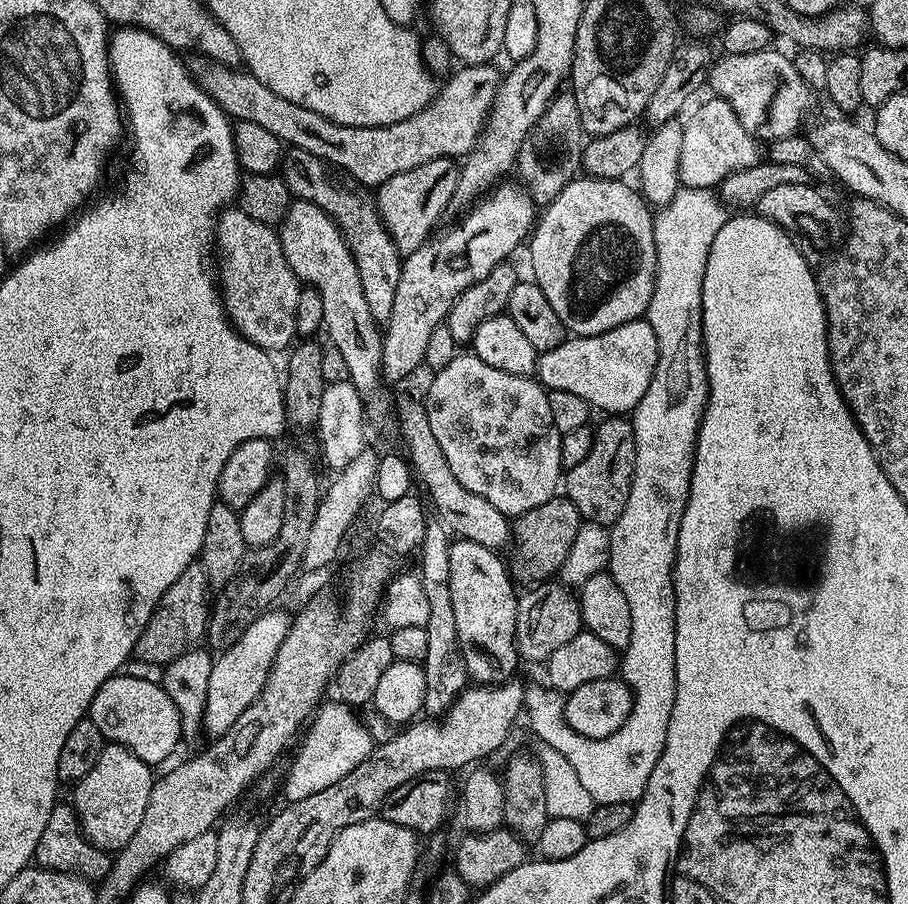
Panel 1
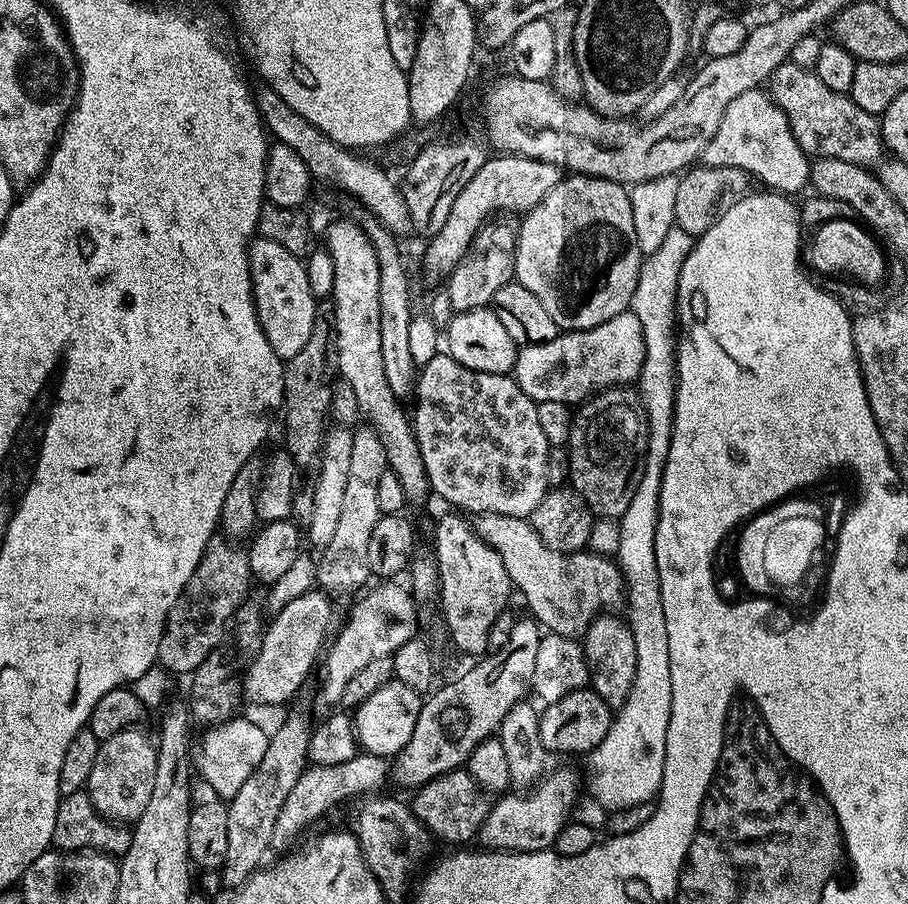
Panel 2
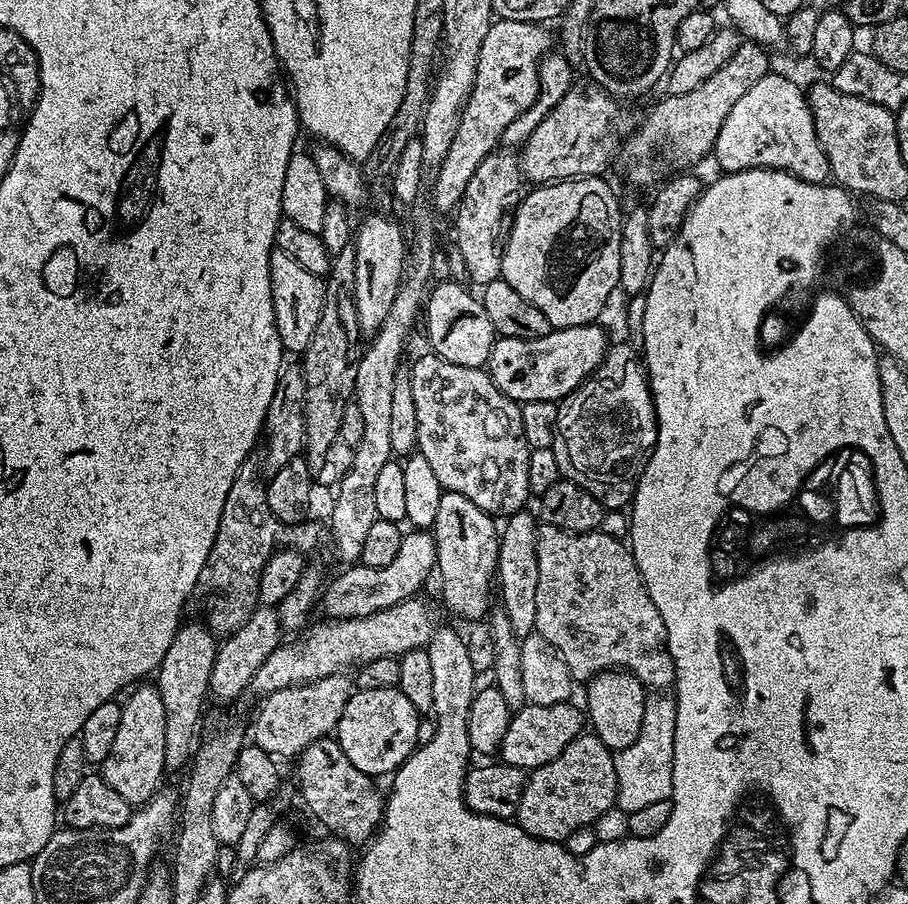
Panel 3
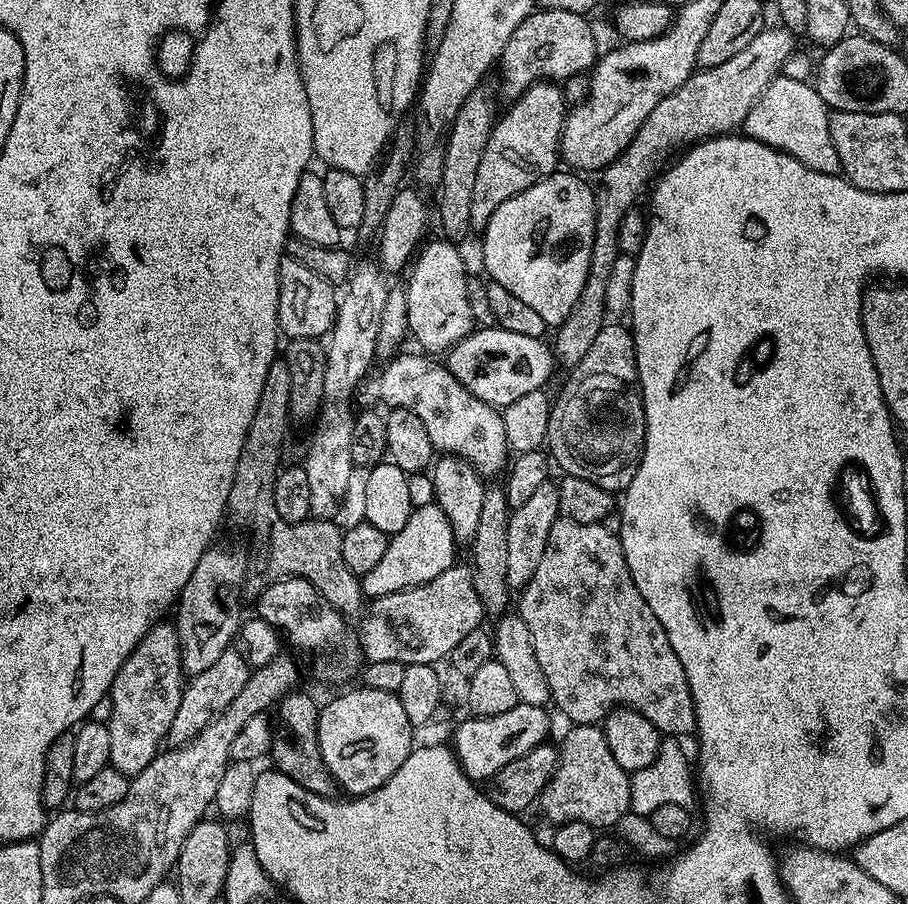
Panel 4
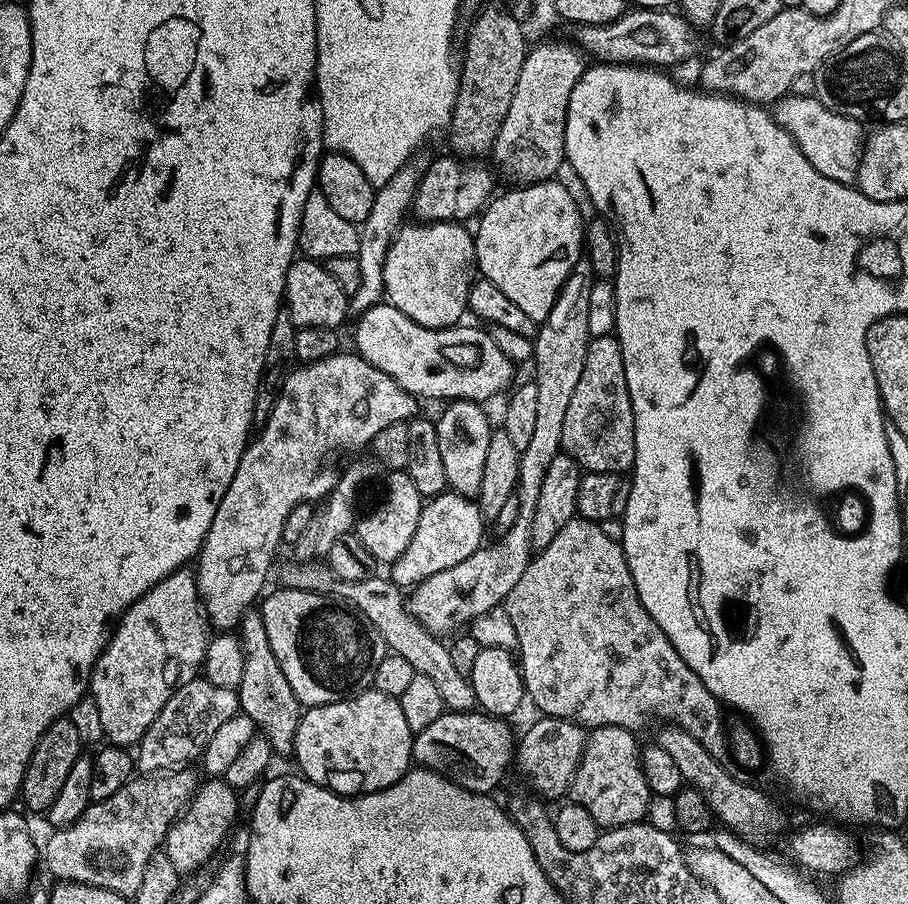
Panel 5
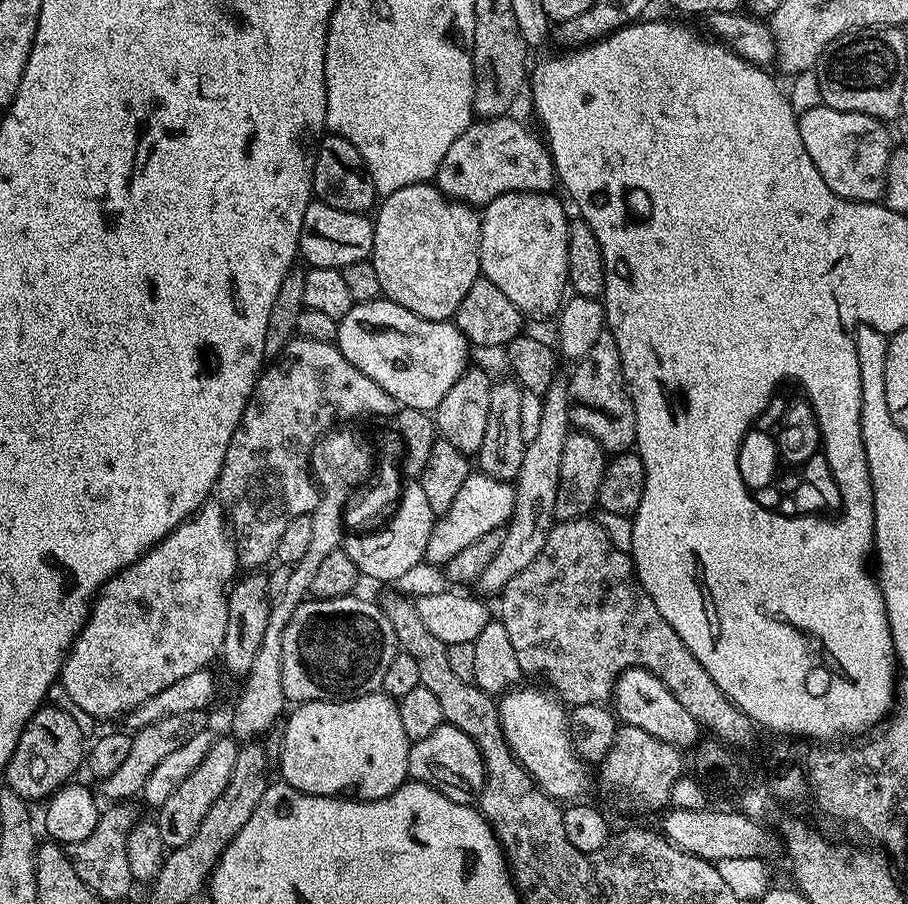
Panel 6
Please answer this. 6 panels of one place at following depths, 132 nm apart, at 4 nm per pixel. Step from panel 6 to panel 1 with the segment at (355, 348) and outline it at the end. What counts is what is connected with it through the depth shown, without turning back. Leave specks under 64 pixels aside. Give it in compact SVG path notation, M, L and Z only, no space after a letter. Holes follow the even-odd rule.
M647 319L631 320L622 326L614 326L614 330L606 330L602 334L594 334L593 336L572 336L566 338L558 346L554 346L554 350L549 352L541 352L538 356L535 375L541 384L548 390L566 390L570 394L578 394L578 398L582 398L593 409L601 408L604 414L628 414L633 408L638 406L638 402L642 398L642 394L646 394L646 390L650 386L650 378L654 378L654 366L658 366L658 338L654 338L654 330L648 325Z

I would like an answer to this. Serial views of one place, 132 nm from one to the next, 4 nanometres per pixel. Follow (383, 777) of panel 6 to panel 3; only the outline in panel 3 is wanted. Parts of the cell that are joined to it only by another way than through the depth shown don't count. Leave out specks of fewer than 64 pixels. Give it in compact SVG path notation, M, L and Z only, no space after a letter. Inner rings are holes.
M397 687L356 690L349 695L342 718L338 718L334 739L340 743L342 754L346 754L346 758L350 758L362 774L373 778L387 777L395 773L411 752L416 751L421 739L420 720L421 713L414 710L406 694L402 694Z

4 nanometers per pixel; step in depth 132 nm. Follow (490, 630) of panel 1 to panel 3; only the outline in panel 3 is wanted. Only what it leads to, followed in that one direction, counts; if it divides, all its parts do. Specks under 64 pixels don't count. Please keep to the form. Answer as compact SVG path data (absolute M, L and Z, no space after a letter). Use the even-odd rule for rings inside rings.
M444 492L442 502L438 502L438 514L434 514L431 534L436 543L436 567L444 581L440 584L440 592L444 595L444 604L464 622L480 622L485 619L488 608L488 595L493 595L496 567L498 566L498 550L500 549L500 532L498 524L488 513L478 510L470 498L454 492Z

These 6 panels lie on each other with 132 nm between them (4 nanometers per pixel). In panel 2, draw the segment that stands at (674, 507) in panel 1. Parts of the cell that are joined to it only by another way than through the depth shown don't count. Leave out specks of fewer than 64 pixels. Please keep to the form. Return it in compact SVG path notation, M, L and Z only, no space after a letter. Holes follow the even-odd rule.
M673 226L670 234L666 234L662 246L654 250L640 265L638 286L634 290L634 298L630 311L642 322L642 338L646 342L646 358L642 362L642 370L638 377L640 401L648 419L648 449L644 459L644 472L640 476L638 486L634 490L634 498L630 498L630 506L626 506L626 514L618 517L620 533L618 548L614 555L620 572L624 575L626 585L626 619L634 626L636 634L636 681L626 698L626 702L615 713L610 730L593 752L587 753L588 776L586 772L586 792L593 800L606 809L608 813L626 807L636 807L639 803L651 801L660 791L660 783L664 777L666 762L666 730L670 726L672 713L672 683L670 682L670 638L666 638L666 614L662 614L662 590L658 582L658 562L654 558L654 530L658 522L658 502L662 474L672 437L672 419L676 405L676 335L678 321L676 319L676 291L678 290L678 274L682 270L682 262L690 254L694 237L686 230Z

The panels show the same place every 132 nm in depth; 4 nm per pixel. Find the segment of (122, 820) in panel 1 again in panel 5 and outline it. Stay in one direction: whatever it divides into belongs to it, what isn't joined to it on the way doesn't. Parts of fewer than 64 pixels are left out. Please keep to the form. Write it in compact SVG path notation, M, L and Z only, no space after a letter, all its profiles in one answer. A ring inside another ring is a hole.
M187 567L170 573L158 582L142 598L138 598L119 617L108 644L92 667L90 696L101 712L103 739L109 745L131 749L150 730L150 722L158 718L162 706L170 702L176 690L186 682L197 679L208 649L210 628L202 611L202 601L196 585L196 573Z

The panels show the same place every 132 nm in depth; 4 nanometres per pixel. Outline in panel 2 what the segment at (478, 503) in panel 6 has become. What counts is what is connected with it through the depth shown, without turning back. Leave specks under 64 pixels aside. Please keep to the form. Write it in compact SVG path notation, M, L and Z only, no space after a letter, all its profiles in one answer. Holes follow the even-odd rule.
M313 590L294 598L290 606L282 606L282 610L275 613L273 621L270 620L264 629L264 643L242 677L242 696L245 701L284 704L307 682L312 667L315 664L317 667L330 640L328 631L332 628L331 602L333 603L323 591Z

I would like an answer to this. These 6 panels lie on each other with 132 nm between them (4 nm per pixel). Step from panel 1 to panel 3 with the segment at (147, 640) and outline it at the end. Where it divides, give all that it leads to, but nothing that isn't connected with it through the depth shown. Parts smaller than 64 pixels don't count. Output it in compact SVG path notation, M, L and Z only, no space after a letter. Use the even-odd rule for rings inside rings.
M249 458L238 470L230 494L226 494L226 506L222 506L214 546L210 546L206 566L202 566L202 574L198 574L194 600L204 607L202 620L208 631L217 637L226 637L254 614L258 606L260 575L278 546L291 546L297 552L311 554L315 548L327 545L329 540L329 529L315 524L312 518L291 526L280 523L268 505L268 489L258 471L257 461Z

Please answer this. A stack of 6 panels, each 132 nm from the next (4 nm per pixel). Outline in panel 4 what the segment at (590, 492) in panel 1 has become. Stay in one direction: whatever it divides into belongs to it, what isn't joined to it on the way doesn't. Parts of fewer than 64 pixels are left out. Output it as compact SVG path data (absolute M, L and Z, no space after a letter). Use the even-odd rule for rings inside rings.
M620 322L605 323L604 329L594 338L590 350L586 350L586 358L582 358L579 364L571 369L572 377L564 384L564 389L552 401L552 413L550 414L550 426L548 427L547 451L551 459L561 468L564 476L573 476L574 478L586 478L586 482L594 482L594 486L602 486L602 490L613 494L622 494L634 482L634 474L640 465L640 459L644 453L644 400L640 397L640 379L636 369L636 351L634 350L634 338L627 327L624 328Z

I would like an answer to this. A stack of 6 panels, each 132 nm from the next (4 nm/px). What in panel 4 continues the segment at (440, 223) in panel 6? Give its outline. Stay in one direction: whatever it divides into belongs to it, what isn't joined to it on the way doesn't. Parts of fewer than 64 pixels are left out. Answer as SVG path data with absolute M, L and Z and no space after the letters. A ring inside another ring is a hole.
M444 238L437 239L433 244L423 245L415 261L416 269L415 264L411 269L412 285L407 285L406 288L408 331L411 339L413 341L416 339L424 347L421 349L428 354L447 353L448 349L465 340L474 330L470 303L466 296L468 276L464 272L464 260L460 257L460 248Z

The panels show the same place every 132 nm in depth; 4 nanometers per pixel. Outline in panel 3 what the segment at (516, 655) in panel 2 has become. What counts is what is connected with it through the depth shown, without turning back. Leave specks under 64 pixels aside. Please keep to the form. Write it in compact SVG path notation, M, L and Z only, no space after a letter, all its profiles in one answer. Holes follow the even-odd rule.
M521 510L503 521L500 532L500 549L495 583L498 585L498 596L502 610L510 618L517 636L523 638L536 631L536 599L538 594L538 550L536 534L538 520L528 510ZM533 516L533 517L532 517Z

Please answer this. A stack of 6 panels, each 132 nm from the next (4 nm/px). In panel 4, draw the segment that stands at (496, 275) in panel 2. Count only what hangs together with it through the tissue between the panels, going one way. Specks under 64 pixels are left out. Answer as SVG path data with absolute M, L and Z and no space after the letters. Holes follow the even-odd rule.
M541 82L532 84L511 105L508 113L501 115L495 121L489 141L482 151L481 162L475 175L474 196L471 203L470 218L472 228L483 230L490 222L494 210L502 202L514 198L514 194L522 194L530 186L534 186L542 178L551 176L557 171L560 155L560 135L564 132L564 117L566 115L566 101L561 85L556 82Z

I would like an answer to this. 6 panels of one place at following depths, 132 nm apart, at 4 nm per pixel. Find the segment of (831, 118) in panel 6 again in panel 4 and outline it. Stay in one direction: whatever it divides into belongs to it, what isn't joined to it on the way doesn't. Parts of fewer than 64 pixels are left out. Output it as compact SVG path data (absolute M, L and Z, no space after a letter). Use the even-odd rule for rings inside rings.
M776 76L766 90L750 106L742 125L743 135L754 138L779 152L798 158L810 170L818 170L827 176L840 172L838 150L834 150L834 138L830 138L830 109L822 102L815 87L808 80Z

